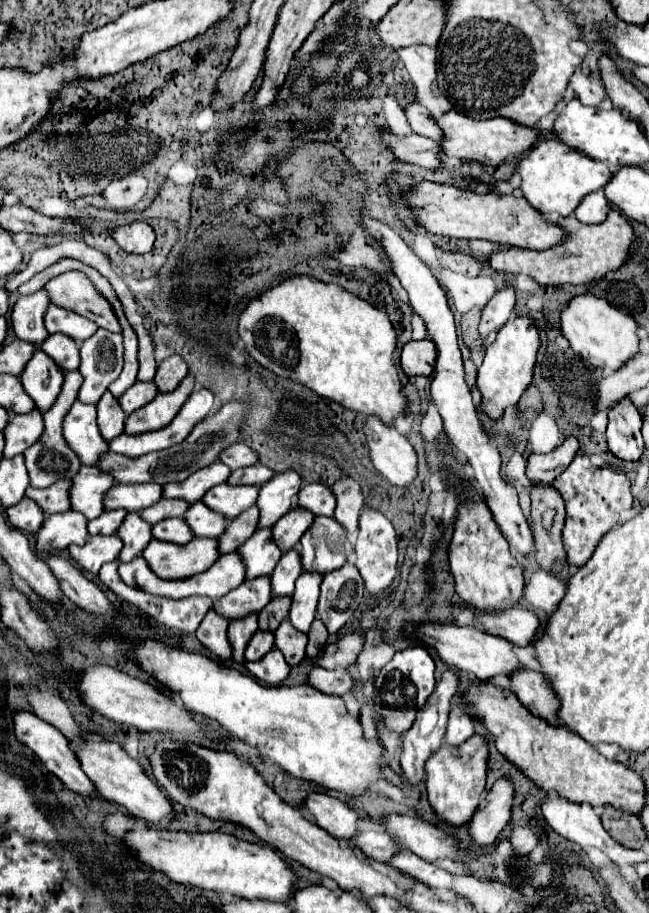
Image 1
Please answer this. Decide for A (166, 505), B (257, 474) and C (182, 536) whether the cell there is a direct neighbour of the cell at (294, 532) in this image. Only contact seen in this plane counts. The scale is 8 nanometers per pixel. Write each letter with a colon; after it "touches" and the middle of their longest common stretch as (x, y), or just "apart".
A: apart
B: apart
C: apart

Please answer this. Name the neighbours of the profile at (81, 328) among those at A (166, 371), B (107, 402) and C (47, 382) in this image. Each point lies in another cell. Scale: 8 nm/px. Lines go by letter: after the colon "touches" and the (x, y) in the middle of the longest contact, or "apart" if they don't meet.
A: apart
B: apart
C: apart

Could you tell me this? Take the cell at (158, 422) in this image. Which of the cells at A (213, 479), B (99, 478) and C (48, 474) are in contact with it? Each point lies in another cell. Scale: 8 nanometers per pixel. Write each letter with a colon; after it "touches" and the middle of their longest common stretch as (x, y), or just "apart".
A: apart
B: apart
C: apart

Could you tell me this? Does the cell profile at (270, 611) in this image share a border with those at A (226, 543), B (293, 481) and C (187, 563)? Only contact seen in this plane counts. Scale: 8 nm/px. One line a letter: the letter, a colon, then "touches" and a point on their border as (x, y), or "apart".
A: apart
B: apart
C: apart

